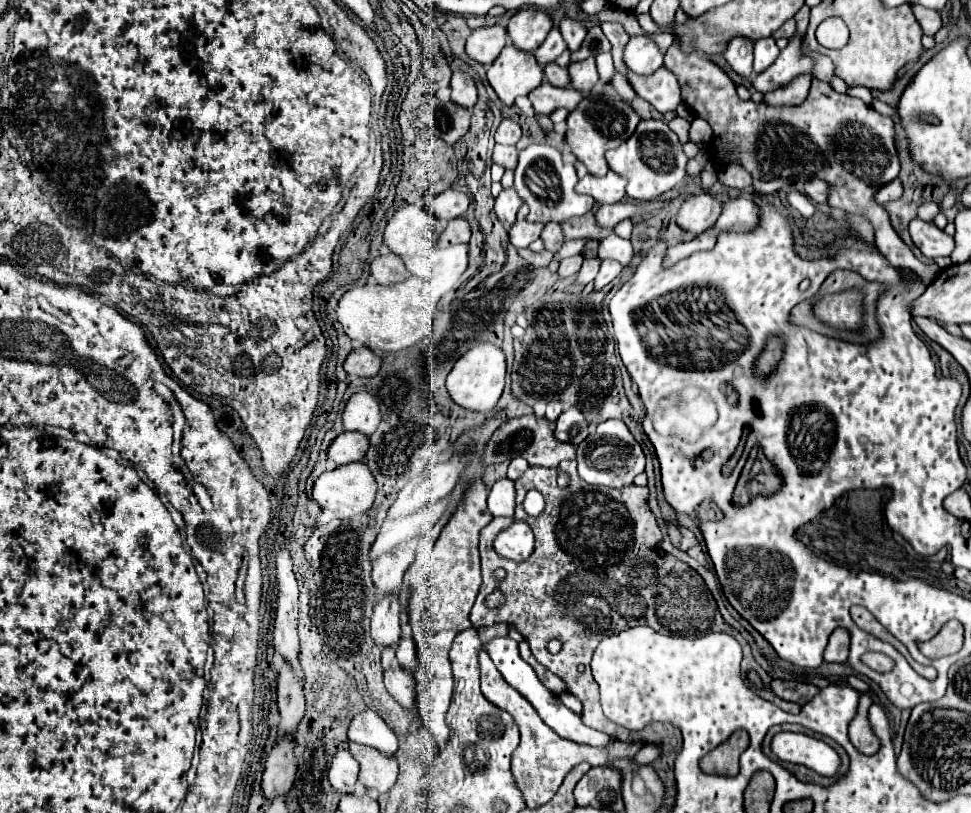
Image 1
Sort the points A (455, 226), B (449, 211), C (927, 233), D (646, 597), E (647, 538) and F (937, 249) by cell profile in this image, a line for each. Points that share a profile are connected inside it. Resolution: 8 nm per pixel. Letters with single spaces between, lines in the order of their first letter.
A
B
C F
D E

